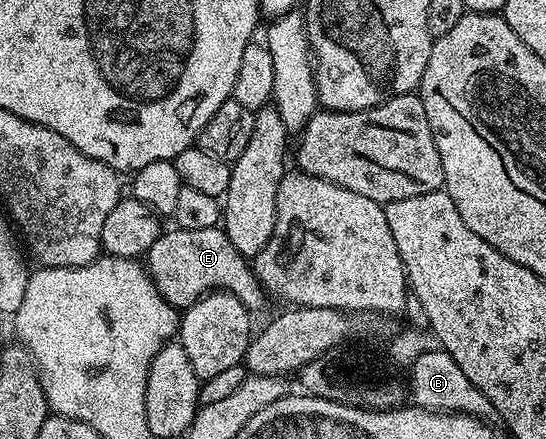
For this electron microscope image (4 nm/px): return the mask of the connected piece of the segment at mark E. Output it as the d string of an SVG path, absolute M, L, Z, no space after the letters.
M178 227L160 232L157 243L145 255L147 273L157 291L176 311L187 309L202 299L204 293L232 293L248 311L256 311L269 301L257 279L252 262L229 243L229 235L216 227L205 231L185 231Z

